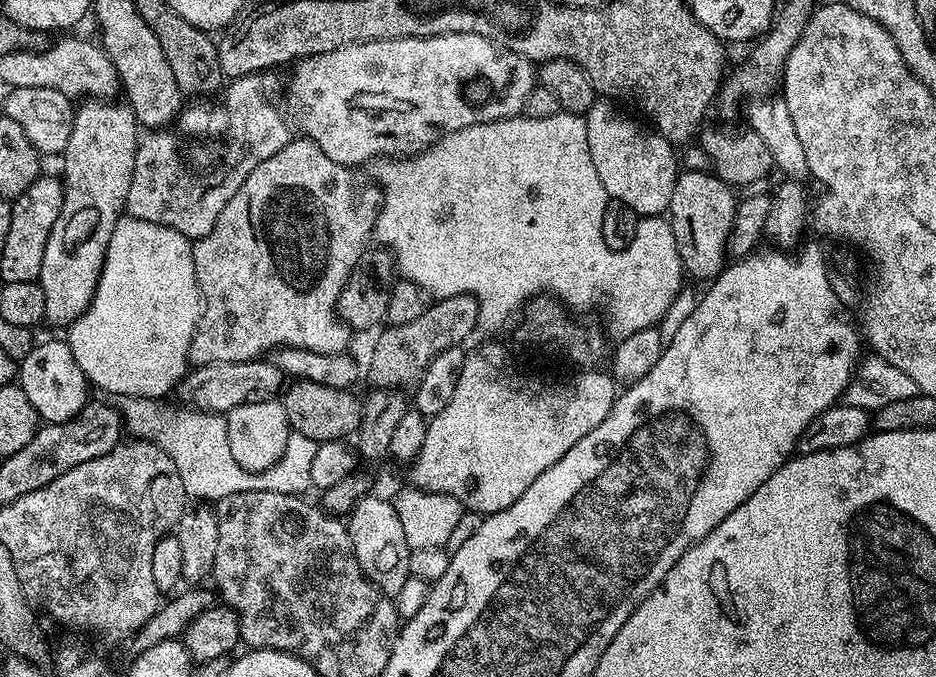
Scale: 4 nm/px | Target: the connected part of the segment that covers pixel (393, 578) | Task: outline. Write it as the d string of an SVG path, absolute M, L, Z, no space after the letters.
M376 495L364 496L352 505L352 511L346 517L346 527L358 566L364 571L368 581L376 585L384 595L395 598L410 575L410 549L406 542L406 533L402 531L402 521L394 510L392 500L383 500Z

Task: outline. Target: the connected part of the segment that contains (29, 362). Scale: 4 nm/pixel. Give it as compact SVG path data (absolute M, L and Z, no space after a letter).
M63 339L48 340L45 344L33 346L30 354L19 361L18 383L44 424L57 424L74 418L90 400L90 385L82 366L78 366L70 346Z

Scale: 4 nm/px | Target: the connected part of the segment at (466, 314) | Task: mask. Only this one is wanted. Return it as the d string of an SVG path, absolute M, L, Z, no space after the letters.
M445 296L443 298L437 299L435 302L429 303L422 314L418 314L418 318L414 318L414 322L406 322L405 324L393 324L391 326L385 327L385 332L381 334L380 337L376 340L376 345L372 348L372 361L369 362L368 368L366 364L366 380L370 382L369 385L373 389L385 388L385 389L403 389L403 384L408 384L408 386L415 385L416 381L420 379L420 376L426 370L426 366L430 366L430 362L438 354L442 354L442 350L447 348L454 348L460 345L463 345L465 342L464 339L471 334L472 331L477 331L478 325L480 322L480 315L478 314L478 302L472 296Z

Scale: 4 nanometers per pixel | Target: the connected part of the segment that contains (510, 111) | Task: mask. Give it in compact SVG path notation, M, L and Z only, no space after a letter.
M473 32L344 44L338 50L303 57L292 70L288 104L300 119L300 128L304 131L301 133L315 142L326 158L349 166L367 165L381 158L415 156L447 132L521 115L530 90L538 84L533 61Z

